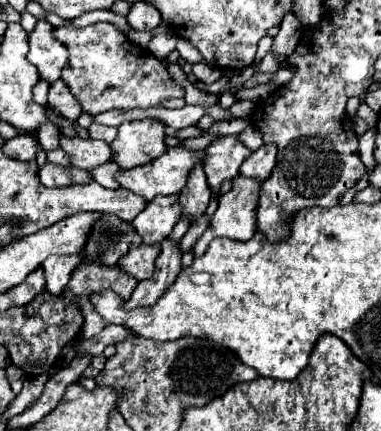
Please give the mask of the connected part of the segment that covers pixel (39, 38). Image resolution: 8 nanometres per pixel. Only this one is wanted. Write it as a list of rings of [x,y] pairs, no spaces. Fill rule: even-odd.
[[[37,21],[35,31],[29,35],[29,55],[27,59],[37,67],[39,77],[47,83],[55,83],[61,77],[69,55],[65,47],[53,39],[53,27],[47,21]]]

